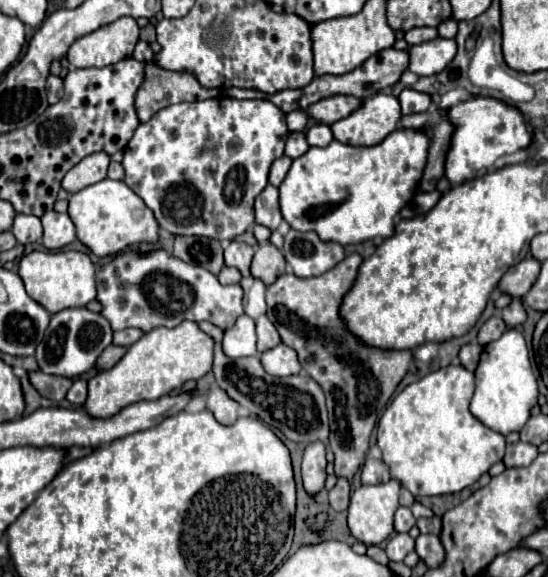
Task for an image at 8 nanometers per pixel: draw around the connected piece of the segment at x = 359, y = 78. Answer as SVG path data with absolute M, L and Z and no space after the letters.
M386 48L386 50L380 50L378 54L370 56L362 66L358 66L356 70L352 70L352 72L348 72L348 74L342 74L342 76L332 76L332 74L314 76L314 80L312 80L308 86L304 86L304 88L280 90L280 92L274 92L274 96L272 96L272 94L262 94L262 92L258 92L258 90L228 88L228 90L224 90L224 96L236 98L236 100L264 98L264 100L274 102L284 114L288 114L288 112L294 112L294 110L306 110L310 104L314 104L314 102L318 102L318 100L322 100L322 98L330 98L330 96L334 96L334 94L356 96L358 100L370 98L370 96L374 96L376 92L380 92L382 88L396 84L406 68L408 68L408 52L406 52L406 50L396 50L396 48Z

